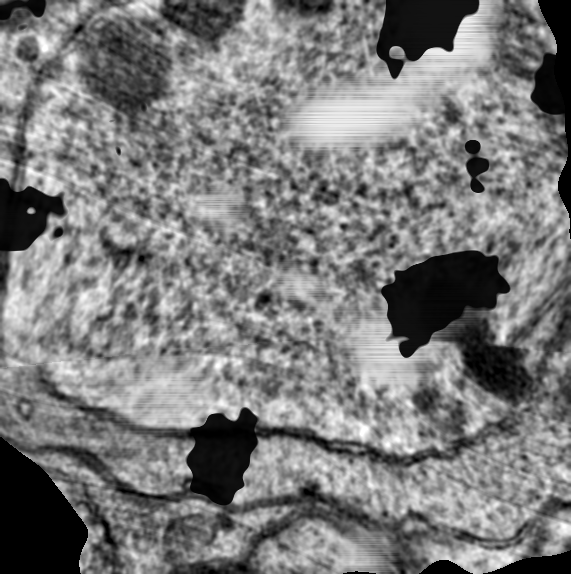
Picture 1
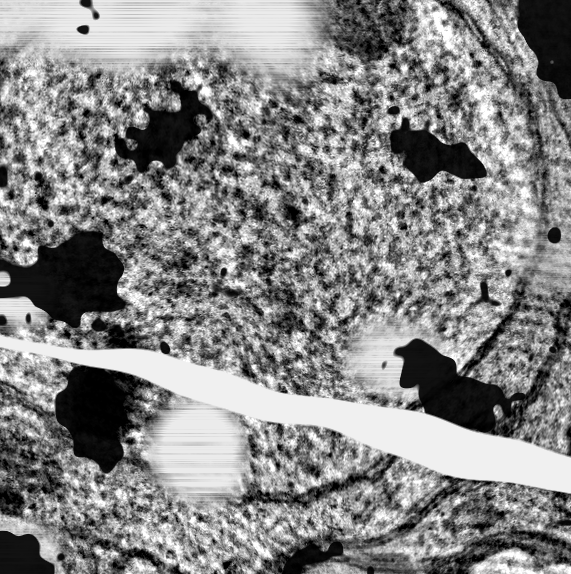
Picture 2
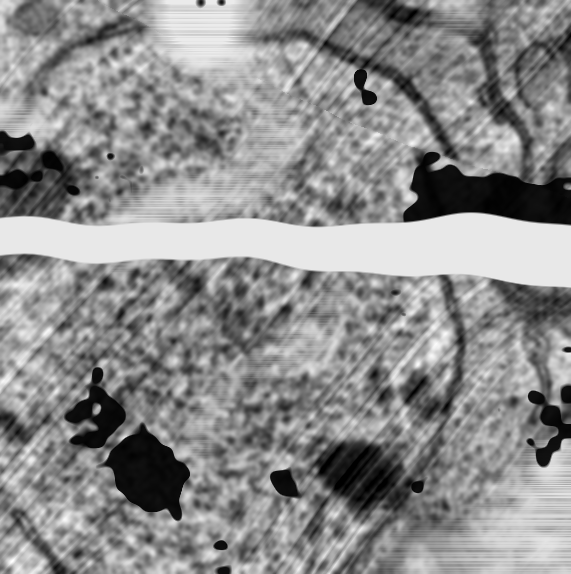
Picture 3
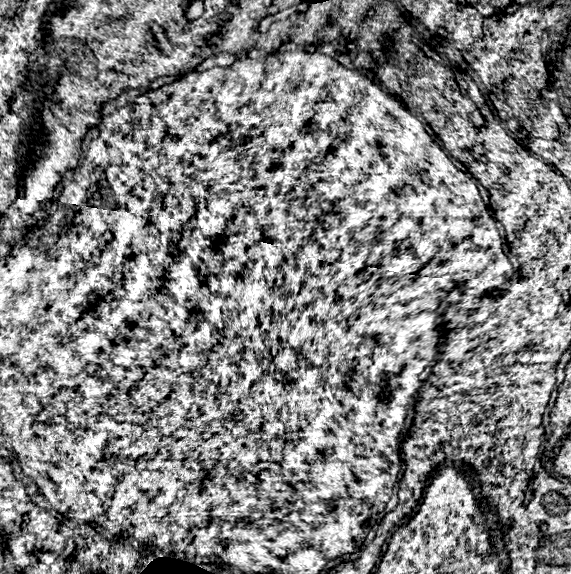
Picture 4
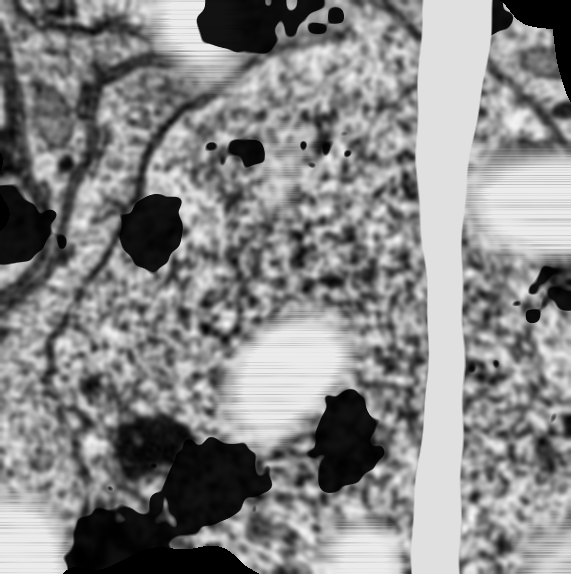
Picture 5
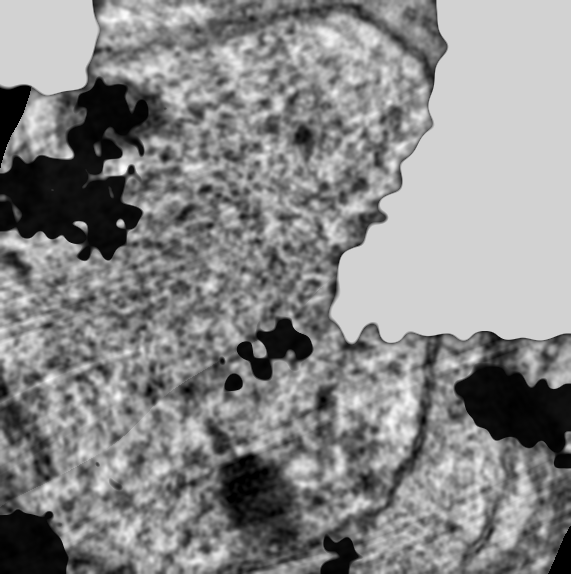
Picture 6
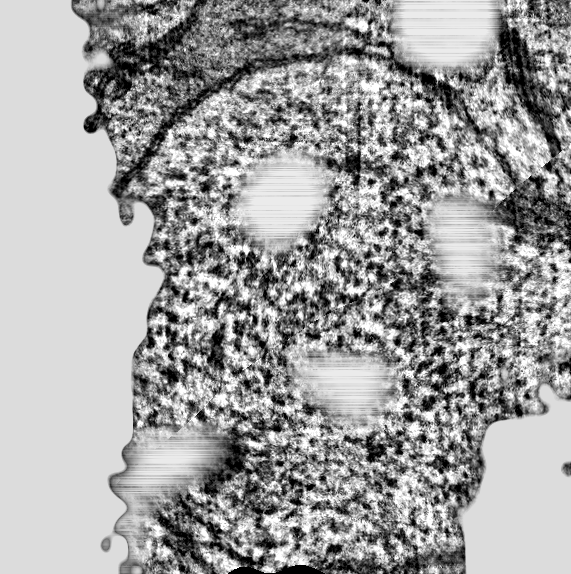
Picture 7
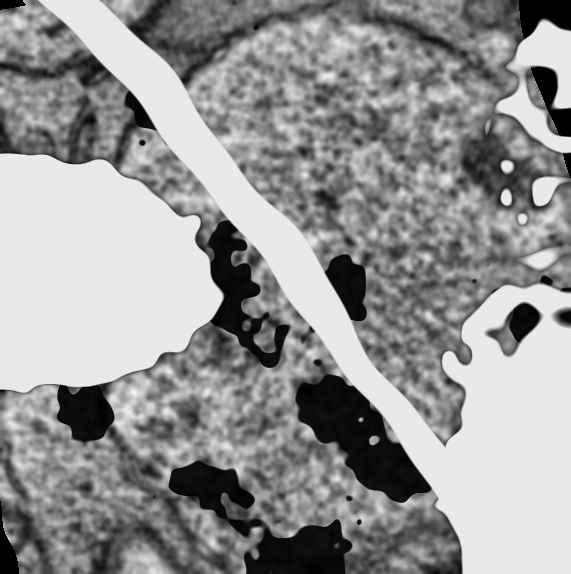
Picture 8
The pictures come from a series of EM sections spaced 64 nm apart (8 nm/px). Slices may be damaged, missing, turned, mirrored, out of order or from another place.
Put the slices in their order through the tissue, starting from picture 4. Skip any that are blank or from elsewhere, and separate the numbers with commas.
4, 8, 7, 6, 3, 1, 5, 2

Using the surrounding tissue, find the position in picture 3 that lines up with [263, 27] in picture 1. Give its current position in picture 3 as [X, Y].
[4, 378]

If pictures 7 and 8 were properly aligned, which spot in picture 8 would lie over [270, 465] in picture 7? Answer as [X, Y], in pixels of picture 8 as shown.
[261, 471]

